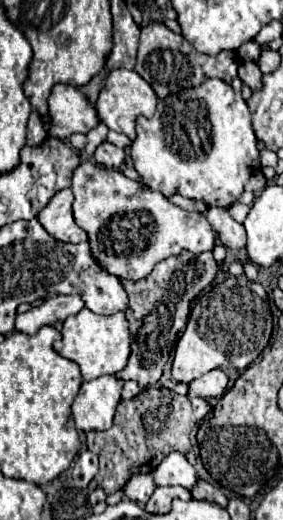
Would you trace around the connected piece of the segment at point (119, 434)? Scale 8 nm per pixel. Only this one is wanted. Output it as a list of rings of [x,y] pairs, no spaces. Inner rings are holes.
[[[146,388],[132,400],[122,400],[116,408],[114,424],[104,432],[88,432],[88,450],[96,452],[100,458],[100,472],[96,474],[96,484],[106,494],[120,490],[130,476],[138,472],[152,472],[170,452],[188,454],[192,450],[190,432],[200,424],[200,420],[212,410],[212,406],[202,398],[180,396],[168,388]]]

